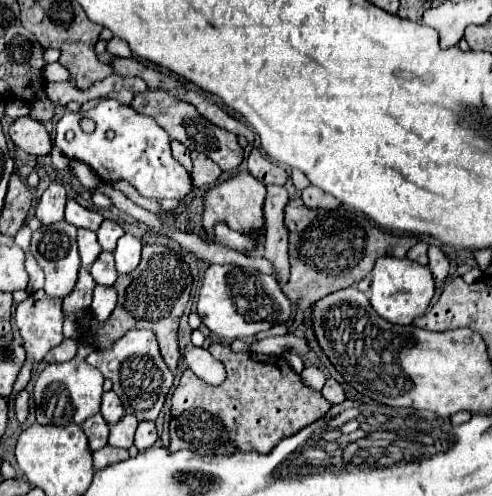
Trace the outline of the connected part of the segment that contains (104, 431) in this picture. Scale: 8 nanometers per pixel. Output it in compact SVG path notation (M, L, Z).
M101 413L89 417L89 419L83 423L83 431L85 431L85 435L87 435L87 439L89 439L89 447L91 447L93 451L97 451L97 449L101 449L101 447L107 445L109 425L105 423L105 419L103 419Z

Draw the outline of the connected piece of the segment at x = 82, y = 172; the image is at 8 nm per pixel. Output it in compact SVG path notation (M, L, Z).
M71 159L69 165L78 180L88 190L93 190L100 184L100 177L93 170L91 170L88 165L85 165L84 163L75 159Z

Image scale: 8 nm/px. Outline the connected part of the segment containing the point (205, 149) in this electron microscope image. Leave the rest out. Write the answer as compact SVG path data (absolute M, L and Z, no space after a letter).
M147 89L143 93L137 93L131 101L131 107L137 111L137 113L143 113L143 115L149 115L157 121L159 127L163 127L171 139L177 139L179 143L183 143L187 149L191 151L201 151L205 155L209 155L219 167L221 171L233 171L241 161L243 161L243 149L241 145L237 143L237 135L225 131L225 129L219 129L215 127L211 121L207 121L205 117L201 117L197 113L197 109L187 103L187 101L181 101L181 99L175 99L173 95L169 95L167 91L161 91L161 89Z

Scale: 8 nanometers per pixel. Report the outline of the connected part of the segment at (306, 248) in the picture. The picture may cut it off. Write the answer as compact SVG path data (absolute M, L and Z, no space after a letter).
M293 199L285 207L285 225L289 229L291 277L283 287L283 293L301 311L311 309L317 299L323 299L329 293L359 283L369 275L375 259L385 257L391 249L391 233L377 229L367 217L349 209L307 209L301 199Z

